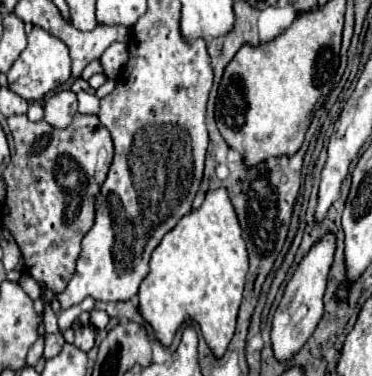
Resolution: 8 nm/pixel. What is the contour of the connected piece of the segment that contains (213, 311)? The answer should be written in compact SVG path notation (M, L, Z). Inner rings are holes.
M227 190L207 192L201 208L183 216L153 250L149 266L151 272L137 296L139 312L151 324L155 338L169 346L185 320L197 322L213 356L221 358L235 334L247 274L247 248Z

